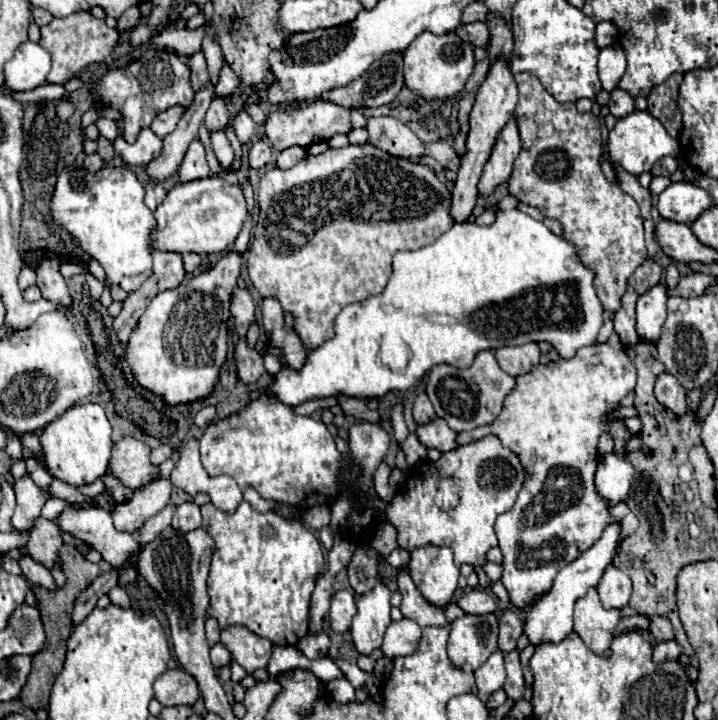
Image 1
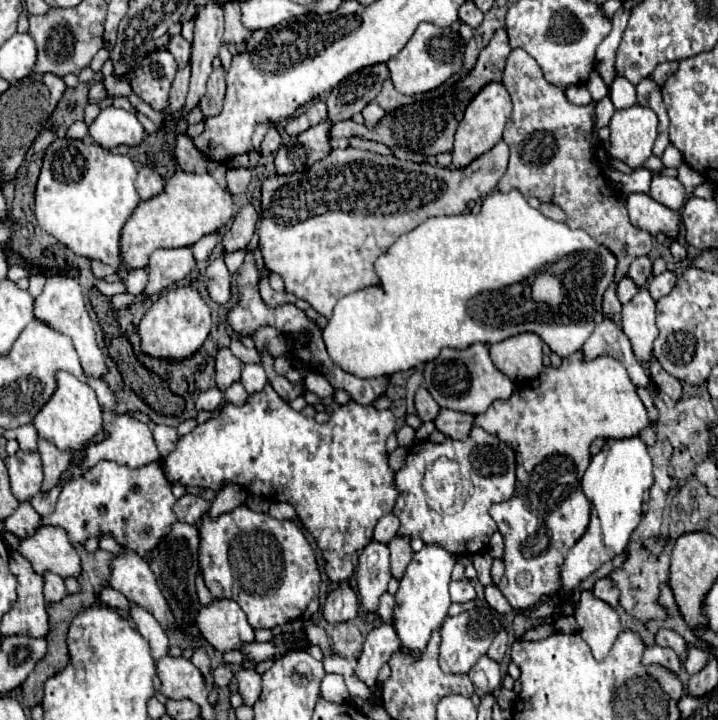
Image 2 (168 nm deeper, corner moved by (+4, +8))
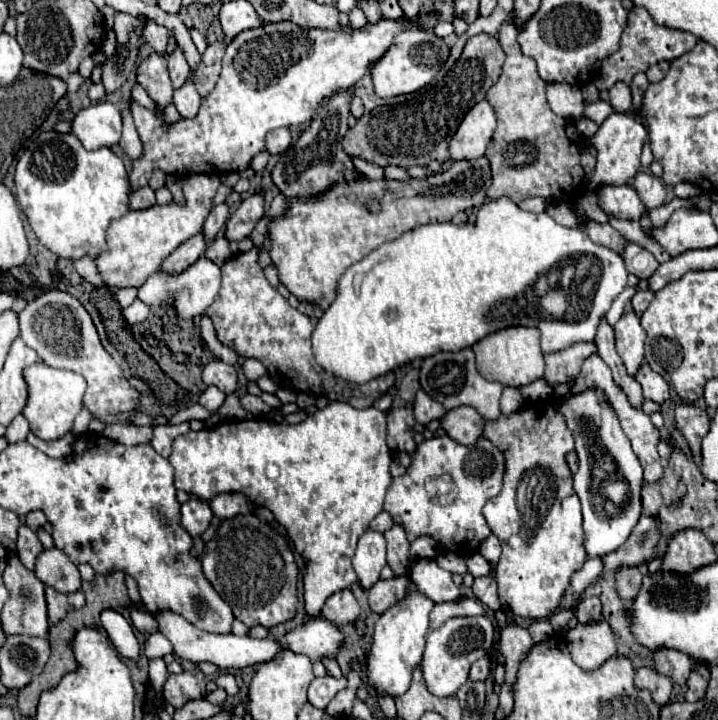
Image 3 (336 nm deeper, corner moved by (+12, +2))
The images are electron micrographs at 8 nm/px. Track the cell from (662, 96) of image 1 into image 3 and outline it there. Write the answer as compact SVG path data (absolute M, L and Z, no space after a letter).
M664 60L664 62L658 62L658 64L654 64L654 66L648 68L646 76L648 76L650 82L660 82L660 80L666 76L668 68L670 68L670 62L667 62L666 60Z

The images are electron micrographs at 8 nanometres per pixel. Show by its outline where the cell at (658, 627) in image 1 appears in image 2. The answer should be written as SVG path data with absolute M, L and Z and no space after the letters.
M666 628L658 630L658 632L656 632L656 644L660 644L660 646L670 646L670 648L680 656L682 662L686 660L686 648L688 648L688 646L686 646L684 638L682 638L678 632L666 630Z

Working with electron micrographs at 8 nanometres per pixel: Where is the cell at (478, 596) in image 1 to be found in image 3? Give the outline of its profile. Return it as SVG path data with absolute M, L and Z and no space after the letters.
M412 558L408 566L408 578L414 582L416 590L426 598L440 602L452 602L460 596L452 574L436 564L434 558Z

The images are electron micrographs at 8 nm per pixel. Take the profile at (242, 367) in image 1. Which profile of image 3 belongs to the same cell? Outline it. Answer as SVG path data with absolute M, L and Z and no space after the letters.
M212 360L202 370L204 384L218 386L224 394L232 394L238 388L238 372L234 366L224 364L220 360Z

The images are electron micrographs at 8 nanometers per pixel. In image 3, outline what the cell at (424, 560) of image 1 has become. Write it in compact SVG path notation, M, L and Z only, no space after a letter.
M410 582L406 598L390 606L376 622L374 640L372 640L372 646L368 652L368 664L366 664L366 684L374 694L396 698L408 690L412 672L422 660L426 634L428 634L428 614L432 606L434 602L430 598L424 598L416 590L416 586Z

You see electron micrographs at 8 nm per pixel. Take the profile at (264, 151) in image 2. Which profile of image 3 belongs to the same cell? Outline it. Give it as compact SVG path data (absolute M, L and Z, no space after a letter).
M288 128L272 130L266 138L266 150L270 154L282 154L292 146L292 132Z

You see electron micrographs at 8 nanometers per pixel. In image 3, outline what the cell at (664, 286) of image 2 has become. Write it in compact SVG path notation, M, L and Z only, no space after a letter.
M640 290L640 292L636 292L636 294L632 296L632 308L634 308L634 312L640 316L640 314L648 308L648 304L650 304L652 298L654 298L654 292L650 292L650 290Z

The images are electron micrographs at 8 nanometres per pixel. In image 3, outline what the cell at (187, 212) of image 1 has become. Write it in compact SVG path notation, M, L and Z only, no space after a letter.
M192 174L184 180L184 196L186 206L178 206L176 202L170 202L166 206L152 206L146 210L130 210L118 220L110 222L110 228L106 230L106 252L100 252L96 256L96 268L110 288L138 288L146 282L150 274L160 270L164 258L176 250L182 242L192 238L202 230L202 224L212 210L212 198L220 186L220 178L214 174Z

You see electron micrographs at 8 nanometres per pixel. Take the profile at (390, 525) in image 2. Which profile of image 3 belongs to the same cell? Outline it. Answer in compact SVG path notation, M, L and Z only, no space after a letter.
M382 510L382 512L380 512L380 514L378 514L378 516L376 516L376 518L370 522L370 528L372 528L372 530L386 532L386 530L388 530L388 526L392 526L392 522L394 522L394 520L390 518L390 514Z

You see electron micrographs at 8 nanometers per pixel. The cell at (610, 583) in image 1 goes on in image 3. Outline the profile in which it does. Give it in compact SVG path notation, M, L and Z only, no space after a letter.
M596 596L592 598L584 598L578 608L576 608L576 618L580 624L588 624L588 622L598 622L600 620L600 600Z

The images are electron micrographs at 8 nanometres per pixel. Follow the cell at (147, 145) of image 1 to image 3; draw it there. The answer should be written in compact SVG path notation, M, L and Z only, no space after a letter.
M108 100L90 104L88 108L76 112L72 120L72 134L82 142L86 150L114 146L122 134L120 110Z

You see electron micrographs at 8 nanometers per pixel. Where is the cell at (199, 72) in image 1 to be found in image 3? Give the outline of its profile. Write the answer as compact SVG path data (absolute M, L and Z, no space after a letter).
M140 14L140 20L144 22L142 28L142 36L144 40L158 52L158 54L166 54L166 46L168 46L168 30L164 26L158 26L156 22L148 20L146 16Z

